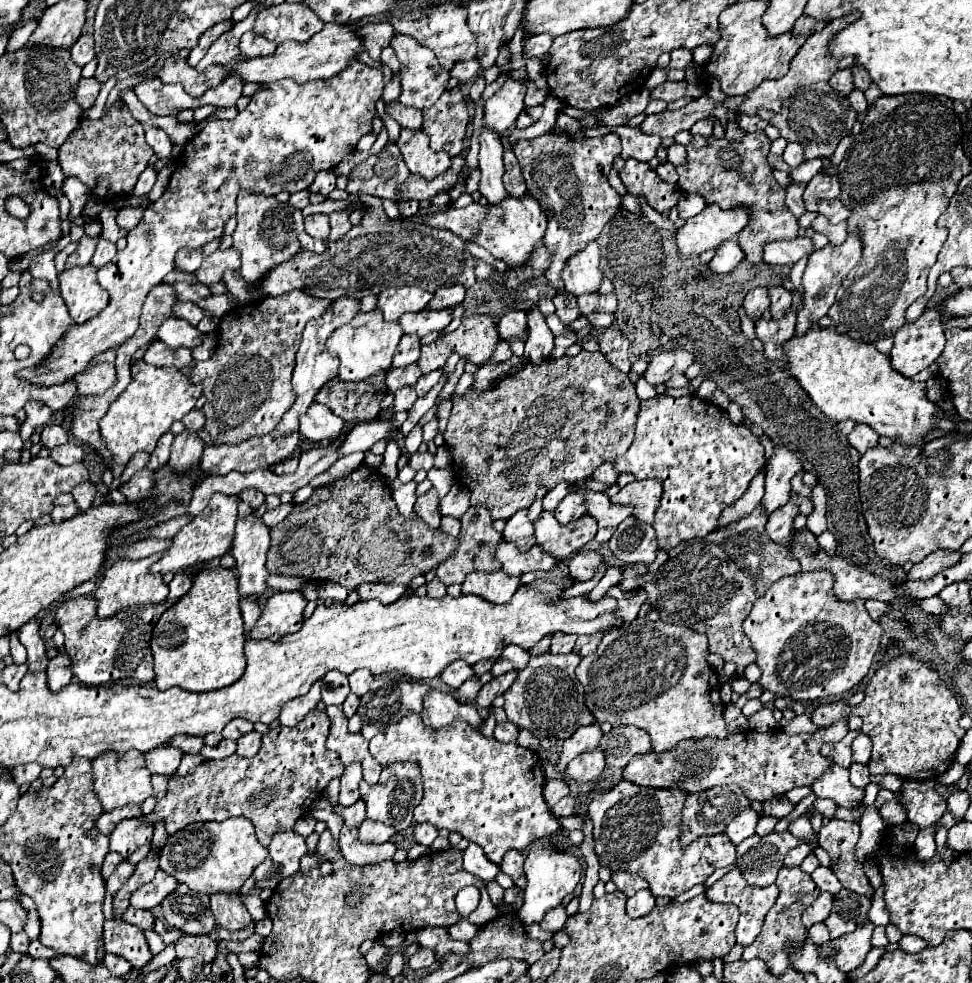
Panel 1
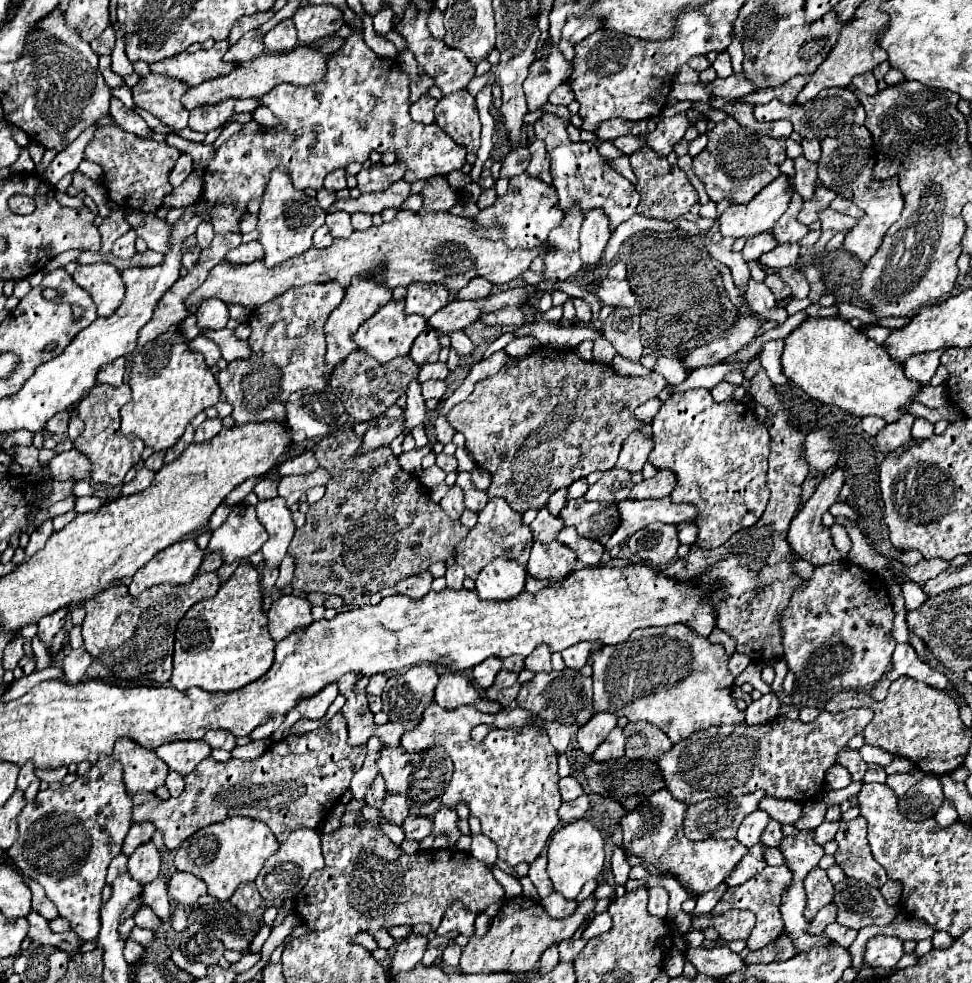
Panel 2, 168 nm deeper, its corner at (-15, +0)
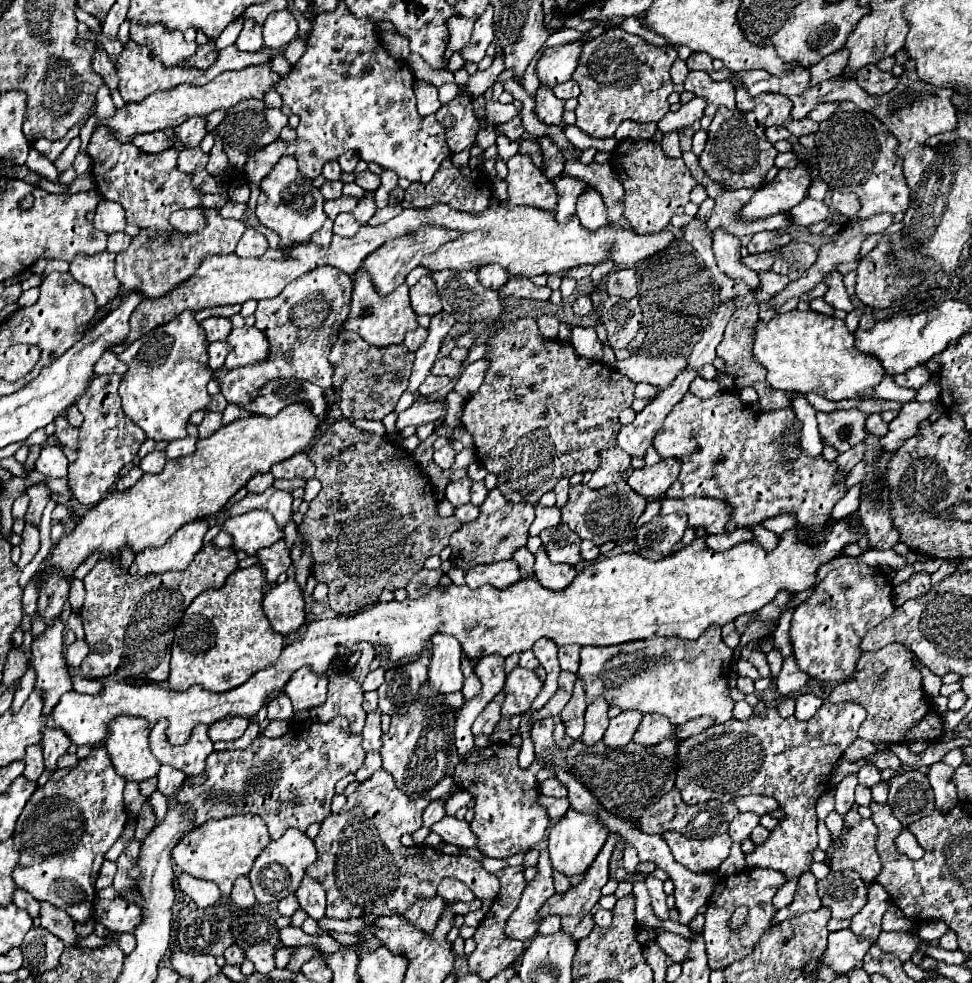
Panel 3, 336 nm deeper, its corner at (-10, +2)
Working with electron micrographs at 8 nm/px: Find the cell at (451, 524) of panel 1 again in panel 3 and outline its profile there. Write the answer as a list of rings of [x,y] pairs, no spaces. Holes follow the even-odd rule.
[[[462,505],[462,507],[458,507],[456,509],[456,513],[454,513],[462,523],[470,523],[470,521],[474,521],[476,517],[478,517],[478,507],[474,507],[474,505]]]

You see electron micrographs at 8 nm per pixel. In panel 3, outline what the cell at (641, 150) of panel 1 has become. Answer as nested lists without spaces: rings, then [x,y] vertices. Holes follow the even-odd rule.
[[[694,97],[690,103],[682,105],[678,111],[668,111],[666,117],[658,123],[658,129],[666,135],[672,131],[682,131],[686,127],[692,127],[694,121],[702,119],[702,111],[706,107],[706,101],[700,97]]]

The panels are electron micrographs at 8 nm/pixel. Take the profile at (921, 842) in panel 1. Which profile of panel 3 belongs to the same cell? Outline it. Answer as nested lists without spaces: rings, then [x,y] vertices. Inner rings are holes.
[[[934,763],[930,765],[930,773],[928,773],[928,781],[932,783],[934,795],[936,795],[936,809],[940,813],[948,813],[956,803],[956,785],[952,781],[954,769],[950,769],[950,765],[946,763]]]

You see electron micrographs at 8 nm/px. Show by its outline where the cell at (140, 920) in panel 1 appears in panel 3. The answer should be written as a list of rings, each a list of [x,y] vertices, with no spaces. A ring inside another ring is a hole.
[[[116,897],[112,901],[102,899],[96,903],[94,917],[98,917],[108,929],[114,929],[120,933],[124,933],[124,931],[134,933],[134,929],[142,921],[142,909],[120,897]]]

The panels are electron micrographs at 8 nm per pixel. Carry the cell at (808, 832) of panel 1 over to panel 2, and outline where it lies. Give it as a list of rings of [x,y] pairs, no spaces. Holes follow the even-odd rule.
[[[763,797],[759,803],[759,809],[769,813],[769,817],[779,821],[779,823],[791,823],[793,825],[801,817],[803,805],[795,803],[795,801],[779,801],[773,797]]]

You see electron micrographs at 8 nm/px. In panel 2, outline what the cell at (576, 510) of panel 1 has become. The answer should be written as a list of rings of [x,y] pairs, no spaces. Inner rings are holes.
[[[609,469],[603,473],[603,477],[589,487],[589,491],[585,493],[587,501],[623,501],[629,497],[629,491],[633,487],[631,481],[631,473],[623,471],[623,469]]]

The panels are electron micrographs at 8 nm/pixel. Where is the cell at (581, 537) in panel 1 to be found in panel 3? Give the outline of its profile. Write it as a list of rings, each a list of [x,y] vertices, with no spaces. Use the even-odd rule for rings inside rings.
[[[580,483],[576,487],[570,487],[568,503],[562,507],[562,523],[566,523],[574,533],[578,533],[580,539],[588,539],[594,545],[620,541],[626,535],[626,529],[630,533],[630,529],[636,525],[646,503],[648,501],[638,493],[634,493],[628,483],[610,485],[610,489],[598,489],[598,491]]]

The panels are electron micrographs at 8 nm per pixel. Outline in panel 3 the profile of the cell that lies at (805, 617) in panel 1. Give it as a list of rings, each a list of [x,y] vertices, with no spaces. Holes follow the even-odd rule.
[[[848,563],[840,569],[830,571],[820,585],[814,589],[814,593],[796,607],[792,623],[790,623],[790,643],[792,643],[792,653],[796,659],[796,665],[800,671],[808,673],[812,679],[818,681],[846,681],[856,673],[858,659],[862,657],[862,637],[880,625],[886,617],[894,613],[894,603],[892,603],[892,587],[888,577],[882,573],[878,567],[870,567],[866,563]]]

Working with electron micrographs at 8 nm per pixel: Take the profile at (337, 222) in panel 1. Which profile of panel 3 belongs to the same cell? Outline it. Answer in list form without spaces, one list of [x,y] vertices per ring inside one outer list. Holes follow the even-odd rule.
[[[364,195],[360,201],[358,201],[358,207],[354,209],[354,217],[360,225],[366,225],[376,213],[376,205],[374,205],[374,197],[372,195]]]

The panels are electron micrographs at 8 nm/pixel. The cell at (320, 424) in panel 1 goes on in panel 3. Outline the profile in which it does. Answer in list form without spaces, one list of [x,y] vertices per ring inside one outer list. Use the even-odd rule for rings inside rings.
[[[278,379],[266,383],[258,391],[258,397],[254,399],[254,405],[250,405],[248,411],[264,417],[274,417],[290,403],[308,405],[318,419],[322,419],[330,407],[324,389],[320,389],[318,385],[294,379]]]

